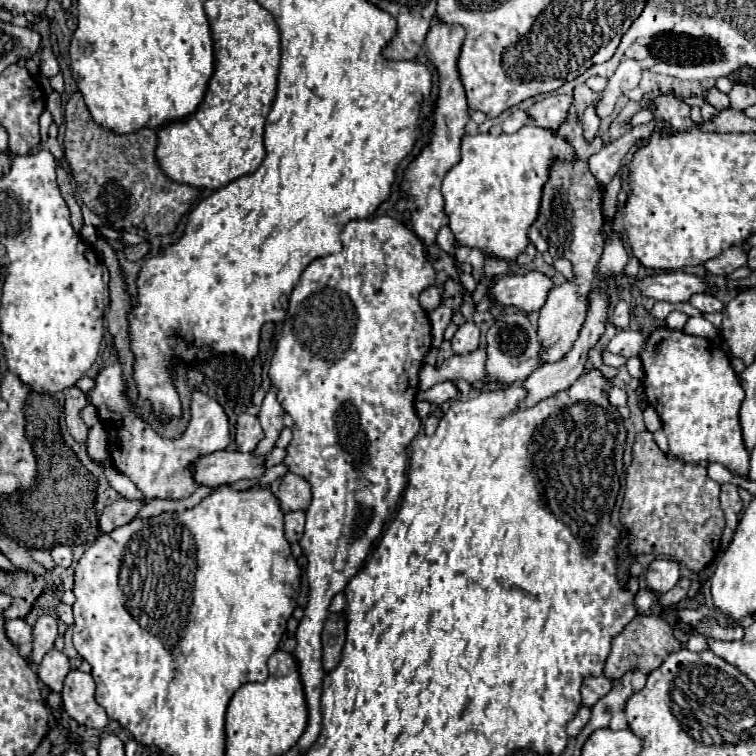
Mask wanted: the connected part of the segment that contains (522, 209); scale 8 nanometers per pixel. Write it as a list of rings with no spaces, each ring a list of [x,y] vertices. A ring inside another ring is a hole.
[[[523,126],[517,134],[475,134],[463,136],[461,160],[445,174],[441,194],[445,198],[445,216],[459,246],[481,248],[485,256],[517,260],[527,248],[527,230],[535,222],[541,202],[541,188],[555,156],[573,158],[567,140],[555,132]]]

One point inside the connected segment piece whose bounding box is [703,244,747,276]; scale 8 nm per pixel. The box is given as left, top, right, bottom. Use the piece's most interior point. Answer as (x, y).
(735, 257)

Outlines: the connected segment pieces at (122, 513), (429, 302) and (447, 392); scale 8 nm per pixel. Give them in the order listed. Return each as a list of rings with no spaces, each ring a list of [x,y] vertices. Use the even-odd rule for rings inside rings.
[[[119,498],[115,502],[111,502],[109,506],[105,506],[103,514],[99,516],[99,528],[101,532],[111,532],[123,524],[129,524],[137,512],[145,506],[145,500],[125,500]]]
[[[429,286],[429,288],[425,288],[421,292],[419,302],[421,302],[423,310],[435,310],[439,306],[439,302],[441,302],[441,294],[439,294],[439,290],[435,286]]]
[[[441,382],[441,384],[435,384],[433,388],[425,390],[425,392],[419,392],[417,398],[423,398],[423,400],[429,400],[429,402],[447,402],[447,400],[453,400],[459,396],[459,390],[453,382]]]

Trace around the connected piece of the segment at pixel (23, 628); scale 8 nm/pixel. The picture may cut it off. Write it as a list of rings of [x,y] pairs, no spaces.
[[[9,620],[7,636],[19,648],[19,654],[29,660],[29,652],[33,650],[33,628],[25,620]]]

